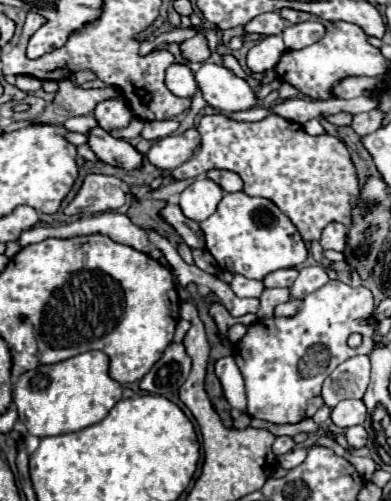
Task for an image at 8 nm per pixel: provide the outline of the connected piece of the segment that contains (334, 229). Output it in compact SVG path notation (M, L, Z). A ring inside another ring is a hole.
M338 222L328 224L324 228L320 244L324 250L344 250L348 244L348 228L344 224L338 224Z

